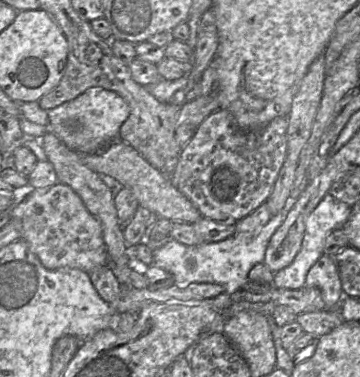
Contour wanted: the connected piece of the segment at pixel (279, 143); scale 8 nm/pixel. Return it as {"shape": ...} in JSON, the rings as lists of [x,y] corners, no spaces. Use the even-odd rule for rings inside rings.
{"shape":[[[225,109],[210,114],[182,148],[171,177],[201,216],[223,224],[235,224],[268,199],[287,156],[287,117],[273,119],[260,129],[240,130]]]}

